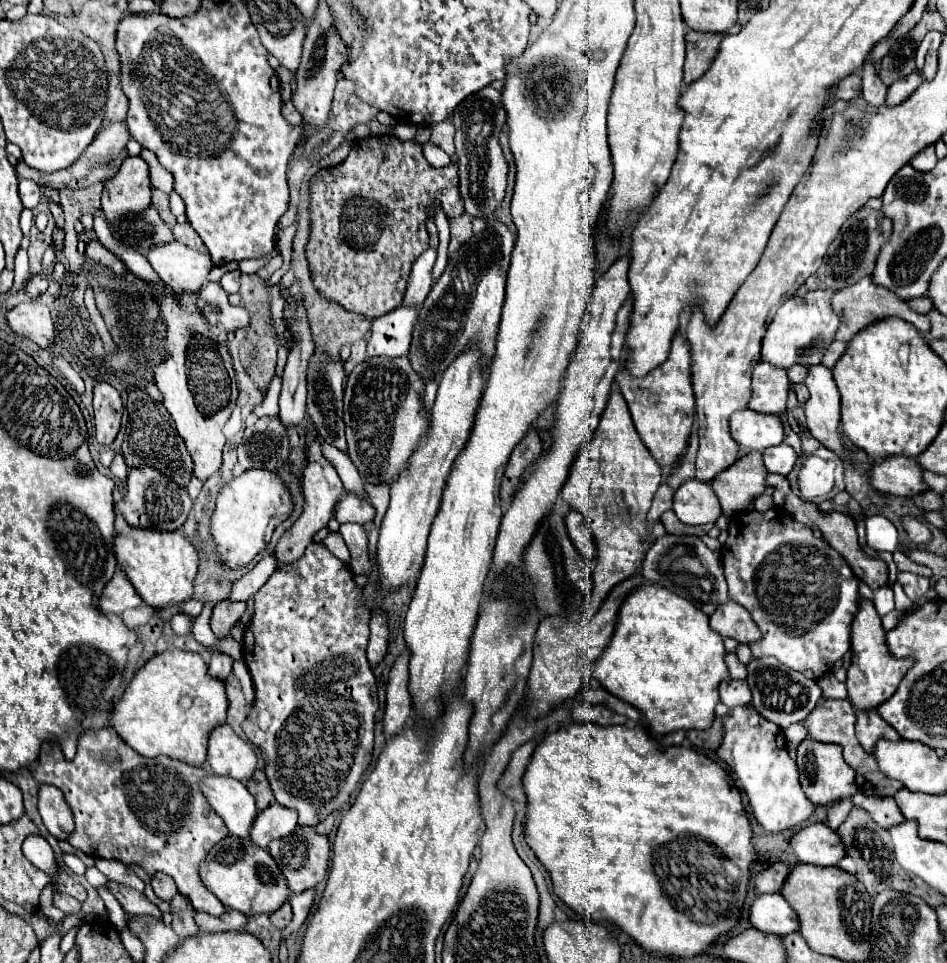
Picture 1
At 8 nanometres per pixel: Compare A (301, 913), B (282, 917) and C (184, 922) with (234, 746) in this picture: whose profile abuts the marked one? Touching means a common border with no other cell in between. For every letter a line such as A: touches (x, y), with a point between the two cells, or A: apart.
A: apart
B: apart
C: apart

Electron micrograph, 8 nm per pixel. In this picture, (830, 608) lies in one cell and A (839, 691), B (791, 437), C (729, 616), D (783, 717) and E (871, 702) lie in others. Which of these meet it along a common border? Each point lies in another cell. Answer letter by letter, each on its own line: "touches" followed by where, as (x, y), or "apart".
A: touches (823, 674)
B: apart
C: touches (752, 619)
D: touches (786, 666)
E: touches (852, 623)

